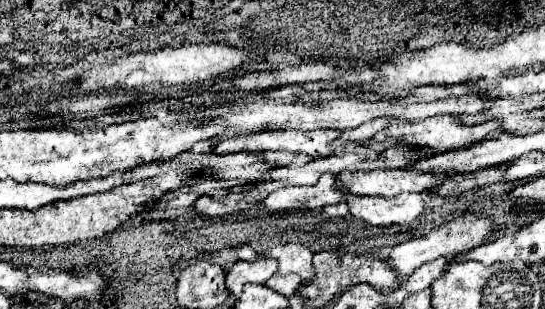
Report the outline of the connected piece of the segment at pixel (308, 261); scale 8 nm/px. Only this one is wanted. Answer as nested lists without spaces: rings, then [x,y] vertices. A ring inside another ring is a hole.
[[[294,242],[276,246],[268,252],[256,252],[250,246],[244,246],[240,250],[240,258],[246,258],[248,262],[252,262],[256,258],[276,258],[278,260],[278,274],[298,274],[302,278],[302,284],[312,282],[312,276],[314,276],[312,256],[314,256],[314,252],[310,252],[308,248],[294,244]]]

